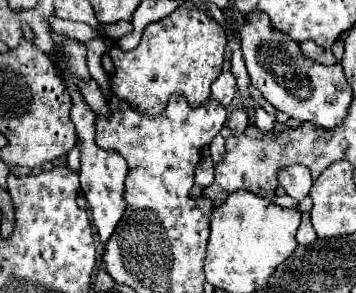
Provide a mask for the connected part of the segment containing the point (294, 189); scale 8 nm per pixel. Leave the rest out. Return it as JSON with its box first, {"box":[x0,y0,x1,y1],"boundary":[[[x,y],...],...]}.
{"box":[277,165,313,201],"boundary":[[[291,165],[291,167],[281,169],[277,175],[277,181],[285,189],[285,193],[293,197],[295,201],[301,201],[303,197],[307,197],[313,185],[309,169],[303,165]]]}

